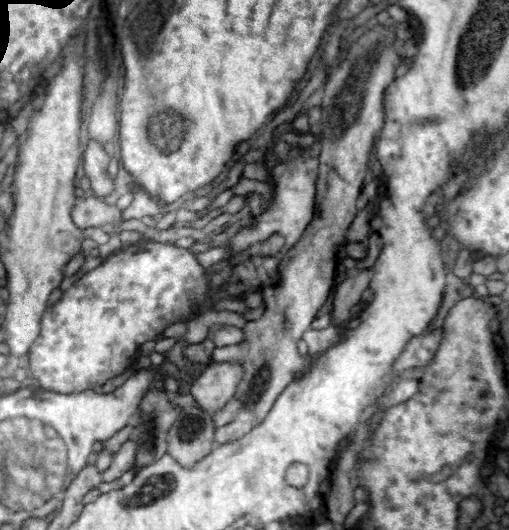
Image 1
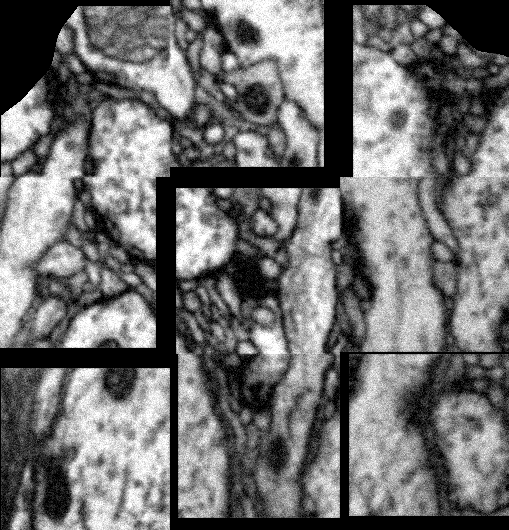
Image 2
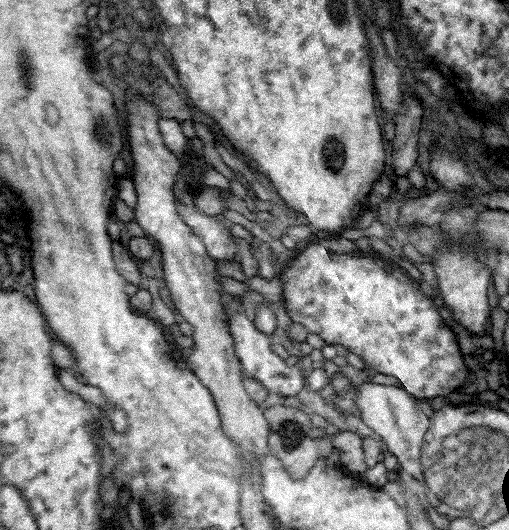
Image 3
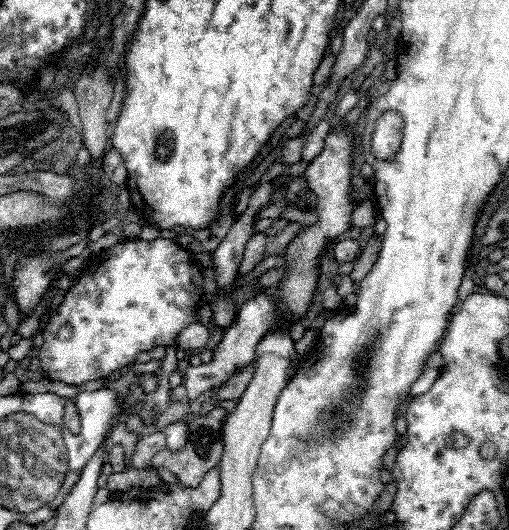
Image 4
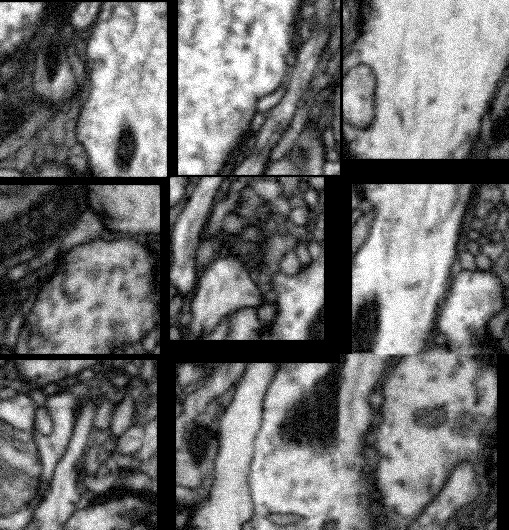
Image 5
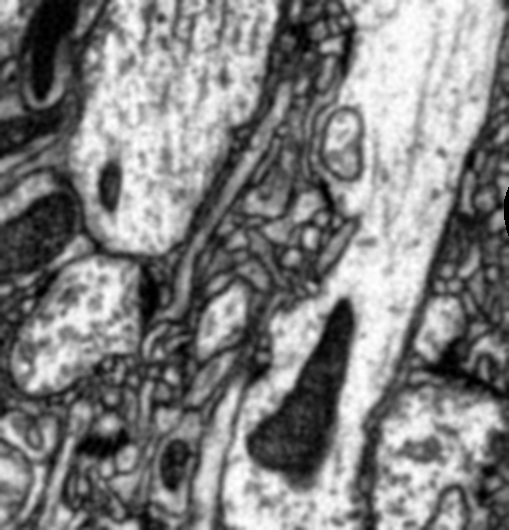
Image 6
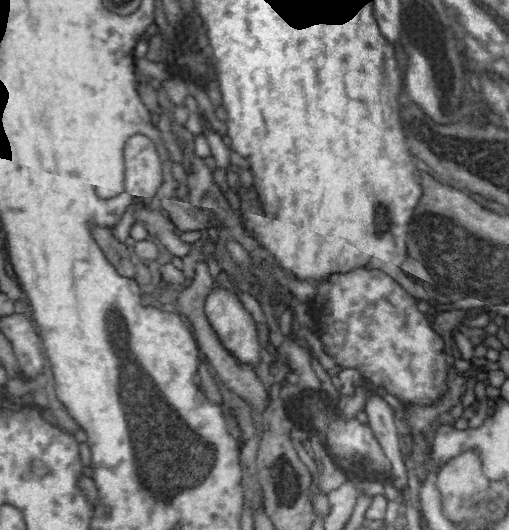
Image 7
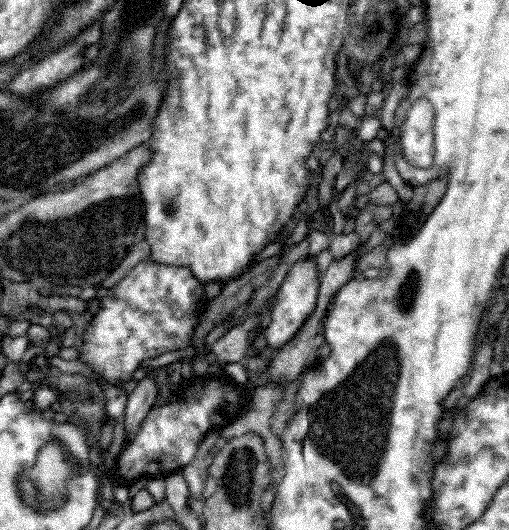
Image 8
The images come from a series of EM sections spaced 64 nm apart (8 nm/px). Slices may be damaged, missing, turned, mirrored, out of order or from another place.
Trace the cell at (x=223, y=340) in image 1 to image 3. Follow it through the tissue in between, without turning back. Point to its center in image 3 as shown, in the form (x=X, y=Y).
(x=265, y=322)

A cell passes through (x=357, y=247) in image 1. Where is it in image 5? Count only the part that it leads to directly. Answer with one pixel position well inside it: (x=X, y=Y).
(x=301, y=216)

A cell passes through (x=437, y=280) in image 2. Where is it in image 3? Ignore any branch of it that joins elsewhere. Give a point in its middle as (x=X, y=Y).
(x=63, y=358)

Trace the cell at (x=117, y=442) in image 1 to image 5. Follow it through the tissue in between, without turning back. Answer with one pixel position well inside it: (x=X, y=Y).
(x=92, y=465)

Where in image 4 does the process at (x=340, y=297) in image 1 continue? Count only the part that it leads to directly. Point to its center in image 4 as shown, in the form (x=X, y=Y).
(x=363, y=266)

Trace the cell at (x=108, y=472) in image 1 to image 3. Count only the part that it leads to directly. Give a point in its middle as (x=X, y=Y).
(x=351, y=455)

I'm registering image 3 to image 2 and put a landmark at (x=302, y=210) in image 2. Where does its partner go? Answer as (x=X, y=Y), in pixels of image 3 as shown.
(x=235, y=358)

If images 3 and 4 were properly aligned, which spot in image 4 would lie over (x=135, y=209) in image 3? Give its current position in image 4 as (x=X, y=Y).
(x=354, y=212)

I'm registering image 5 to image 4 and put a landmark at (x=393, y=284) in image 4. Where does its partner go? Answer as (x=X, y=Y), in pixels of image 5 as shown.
(x=381, y=268)

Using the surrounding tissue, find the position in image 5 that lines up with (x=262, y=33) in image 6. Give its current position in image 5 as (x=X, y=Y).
(x=283, y=4)

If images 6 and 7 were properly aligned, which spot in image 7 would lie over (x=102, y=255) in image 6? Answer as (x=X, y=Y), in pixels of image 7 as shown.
(x=356, y=269)

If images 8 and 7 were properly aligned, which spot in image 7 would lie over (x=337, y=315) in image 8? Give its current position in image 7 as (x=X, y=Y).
(x=186, y=348)

